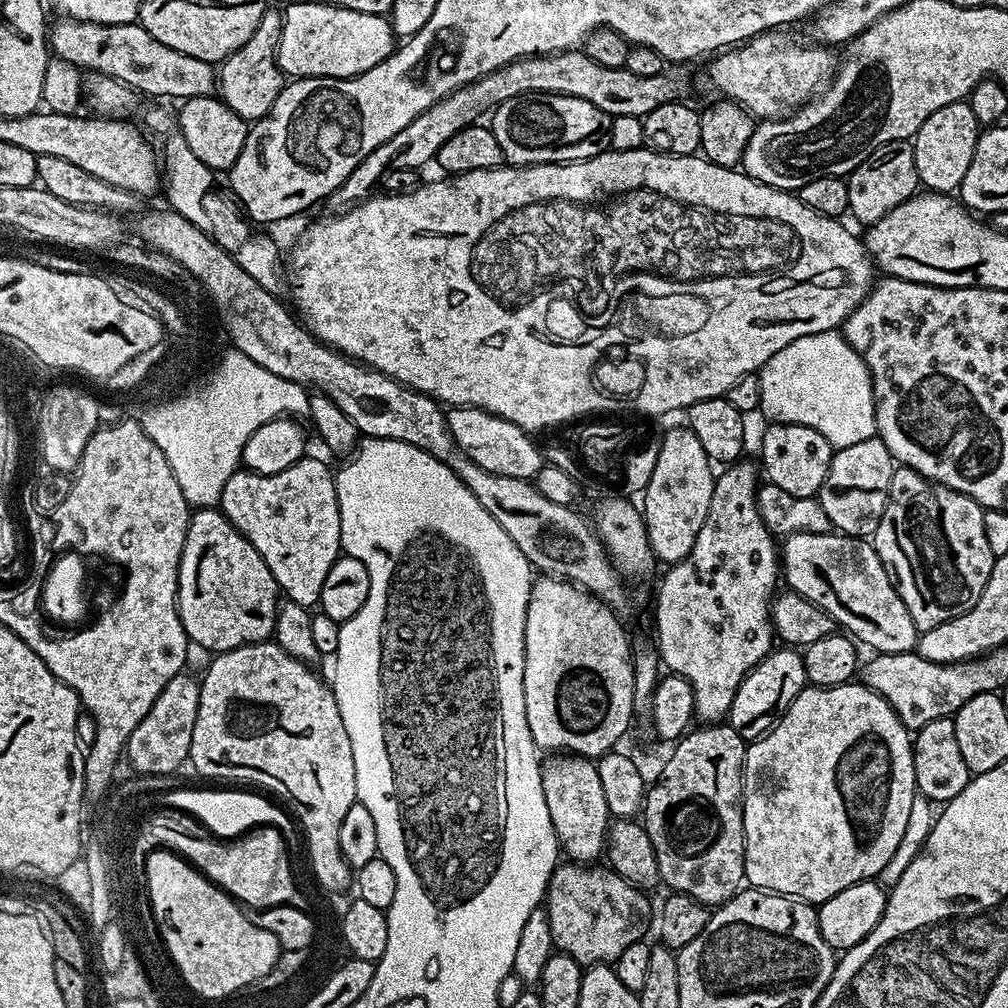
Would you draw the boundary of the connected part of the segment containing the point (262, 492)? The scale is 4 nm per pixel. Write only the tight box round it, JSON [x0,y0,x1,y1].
[218,458,342,609]

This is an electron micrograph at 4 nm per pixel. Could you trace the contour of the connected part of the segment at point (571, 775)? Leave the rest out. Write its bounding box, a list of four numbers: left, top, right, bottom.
[542,754,610,862]

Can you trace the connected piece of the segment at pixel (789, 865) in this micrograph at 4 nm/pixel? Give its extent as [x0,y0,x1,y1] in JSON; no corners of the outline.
[744,682,918,906]

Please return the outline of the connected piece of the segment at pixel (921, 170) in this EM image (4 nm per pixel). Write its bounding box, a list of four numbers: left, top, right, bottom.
[912,102,982,194]

